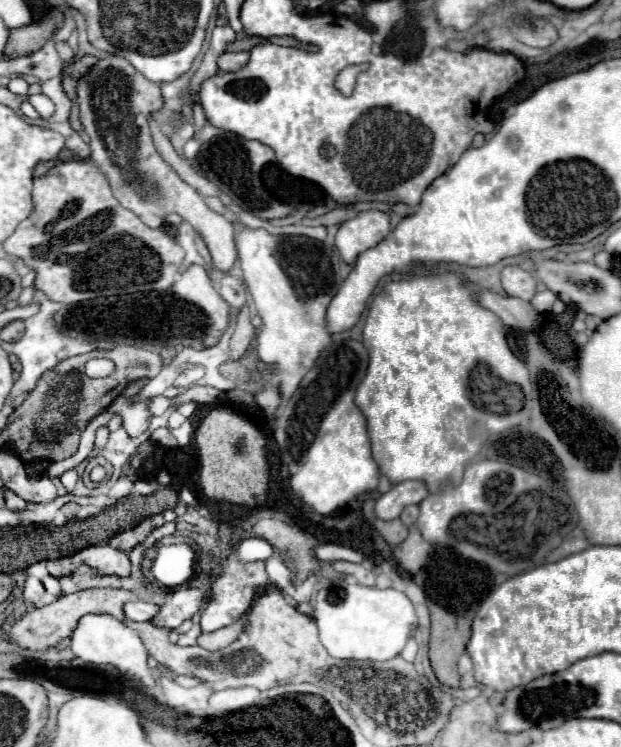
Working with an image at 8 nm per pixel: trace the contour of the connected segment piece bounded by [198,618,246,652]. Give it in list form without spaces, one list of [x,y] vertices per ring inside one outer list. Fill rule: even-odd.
[[[240,618],[238,622],[234,622],[234,624],[230,624],[230,626],[224,626],[224,628],[220,628],[220,630],[214,630],[214,632],[210,632],[210,634],[202,634],[202,636],[198,638],[198,646],[208,648],[208,650],[212,650],[212,652],[222,650],[222,648],[226,648],[228,644],[232,644],[232,642],[240,636],[240,632],[244,630],[244,624],[246,624],[246,618]]]

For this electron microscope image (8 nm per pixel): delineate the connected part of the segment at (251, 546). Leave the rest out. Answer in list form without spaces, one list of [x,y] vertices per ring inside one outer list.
[[[246,538],[238,546],[238,560],[240,562],[254,562],[254,560],[268,560],[272,556],[272,546],[262,538]]]

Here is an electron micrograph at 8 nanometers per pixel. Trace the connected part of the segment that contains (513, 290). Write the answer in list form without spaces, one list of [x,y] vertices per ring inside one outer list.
[[[506,266],[502,270],[502,288],[508,296],[516,296],[522,300],[532,300],[538,292],[536,278],[520,266]]]

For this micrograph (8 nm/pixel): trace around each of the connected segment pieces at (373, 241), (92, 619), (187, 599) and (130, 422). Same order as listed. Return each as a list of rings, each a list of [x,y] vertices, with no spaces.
[[[366,210],[346,220],[336,232],[336,248],[344,262],[354,264],[368,248],[376,246],[390,234],[390,218],[380,210]]]
[[[86,614],[80,618],[78,626],[74,628],[70,636],[72,652],[74,656],[88,660],[92,664],[112,664],[120,668],[120,672],[132,674],[134,680],[138,680],[144,688],[154,686],[152,670],[148,668],[148,652],[138,636],[136,630],[126,626],[122,620],[110,616],[110,614]]]
[[[192,586],[176,588],[172,594],[172,600],[160,608],[160,612],[152,620],[152,624],[168,628],[168,630],[178,628],[184,620],[188,620],[200,612],[206,596],[208,596],[208,592],[202,588],[192,588]]]
[[[118,396],[108,412],[112,414],[120,414],[122,420],[124,420],[124,428],[130,436],[138,436],[142,432],[148,430],[148,424],[150,424],[150,410],[148,410],[148,404],[144,400],[138,400],[138,402],[132,402],[132,400],[126,400],[124,396]]]

